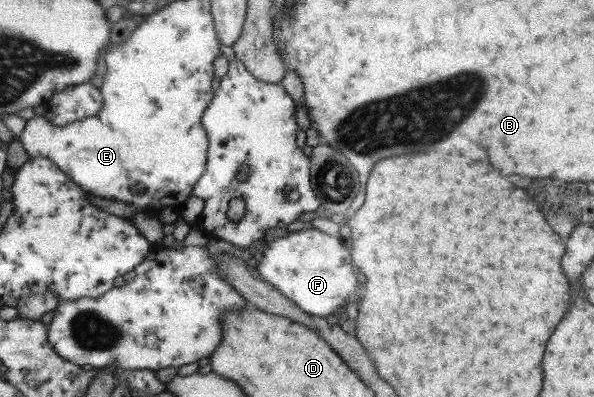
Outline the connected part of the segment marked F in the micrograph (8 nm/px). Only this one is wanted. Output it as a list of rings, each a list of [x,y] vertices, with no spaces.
[[[315,227],[289,232],[270,241],[257,272],[284,297],[309,313],[326,318],[348,302],[348,297],[360,289],[352,273],[352,259],[341,237],[328,235]]]

